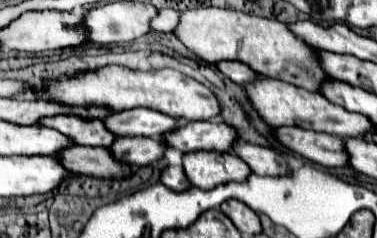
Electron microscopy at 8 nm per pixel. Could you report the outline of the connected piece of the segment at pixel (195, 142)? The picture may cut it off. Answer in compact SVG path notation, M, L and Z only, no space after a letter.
M211 120L211 122L187 122L167 134L163 134L165 146L171 146L181 152L195 152L195 150L231 150L235 142L235 130L225 122Z

